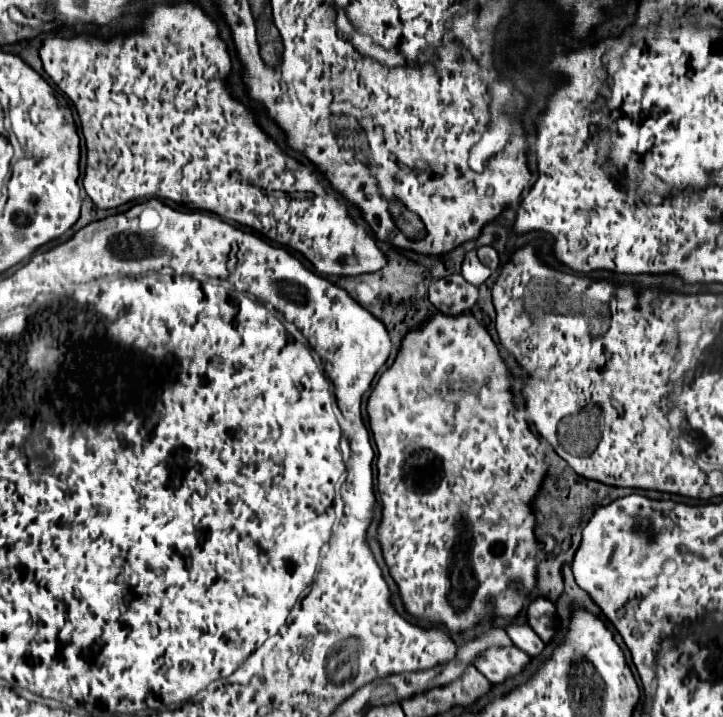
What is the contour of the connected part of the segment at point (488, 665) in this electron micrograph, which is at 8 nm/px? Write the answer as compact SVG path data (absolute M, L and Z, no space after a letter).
M490 648L480 658L474 660L474 666L492 682L502 684L508 678L514 678L520 674L526 664L530 662L530 656L524 654L520 648Z

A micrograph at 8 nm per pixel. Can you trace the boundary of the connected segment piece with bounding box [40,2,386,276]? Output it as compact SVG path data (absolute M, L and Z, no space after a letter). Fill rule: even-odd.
M184 2L184 4L176 4L176 6L158 6L152 10L152 14L144 20L144 30L130 34L130 36L118 36L110 42L106 40L98 40L98 38L86 38L86 36L76 36L76 38L48 38L42 48L40 48L40 58L44 62L44 70L46 74L52 78L52 82L74 102L78 116L82 120L82 134L86 138L86 148L88 148L88 164L86 164L86 174L84 174L84 188L86 194L92 198L92 202L102 208L118 208L126 202L132 202L136 198L160 198L160 200L172 200L178 202L186 208L194 208L194 210L206 210L212 214L218 214L224 220L232 220L240 226L248 226L252 230L256 230L258 234L270 238L276 244L284 244L288 248L294 248L296 252L300 252L304 258L308 258L314 268L320 274L326 276L358 276L358 274L366 274L366 272L376 272L382 268L382 264L386 264L386 256L384 252L378 248L376 238L370 236L362 226L358 226L350 216L346 206L342 204L342 200L324 188L324 184L318 180L318 172L310 165L303 165L291 156L286 156L276 144L274 140L270 140L254 122L254 116L248 108L244 108L238 100L234 100L226 86L224 86L224 78L230 72L230 56L226 50L226 44L218 38L218 30L216 24L202 12L200 6L196 6L194 2ZM220 196L222 202L226 198L226 204L236 204L238 208L220 208Z

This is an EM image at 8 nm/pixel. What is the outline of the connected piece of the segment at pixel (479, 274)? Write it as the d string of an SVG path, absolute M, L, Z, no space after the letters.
M472 250L472 252L468 252L465 256L461 267L461 274L470 284L480 286L492 274L492 270L482 266L478 256L476 256L476 250Z

